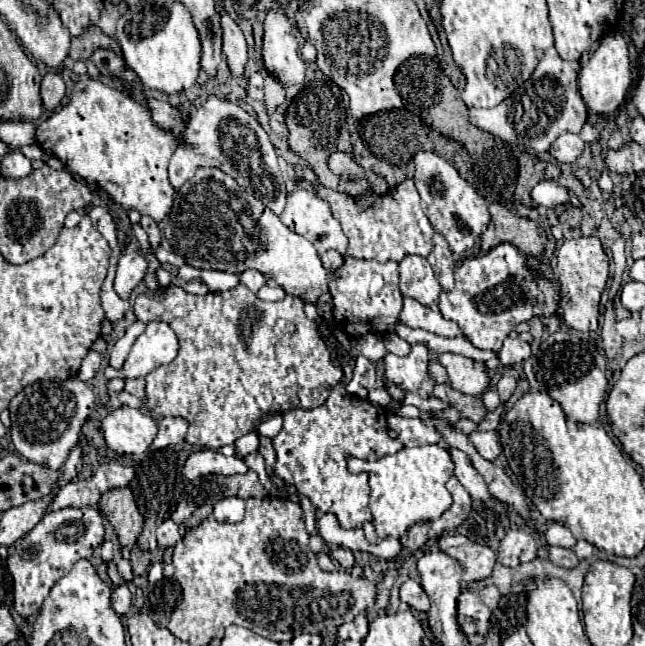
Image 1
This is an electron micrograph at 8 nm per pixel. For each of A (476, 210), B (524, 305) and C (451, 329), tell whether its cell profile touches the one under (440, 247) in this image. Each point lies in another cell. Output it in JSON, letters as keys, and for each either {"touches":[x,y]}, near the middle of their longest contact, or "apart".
{"A":{"touches":[447,243]},"B":{"touches":[453,277]},"C":"apart"}

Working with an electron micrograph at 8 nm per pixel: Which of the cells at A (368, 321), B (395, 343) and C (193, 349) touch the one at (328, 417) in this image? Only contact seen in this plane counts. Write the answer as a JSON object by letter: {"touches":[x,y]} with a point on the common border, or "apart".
{"A":"apart","B":"apart","C":{"touches":[315,406]}}

